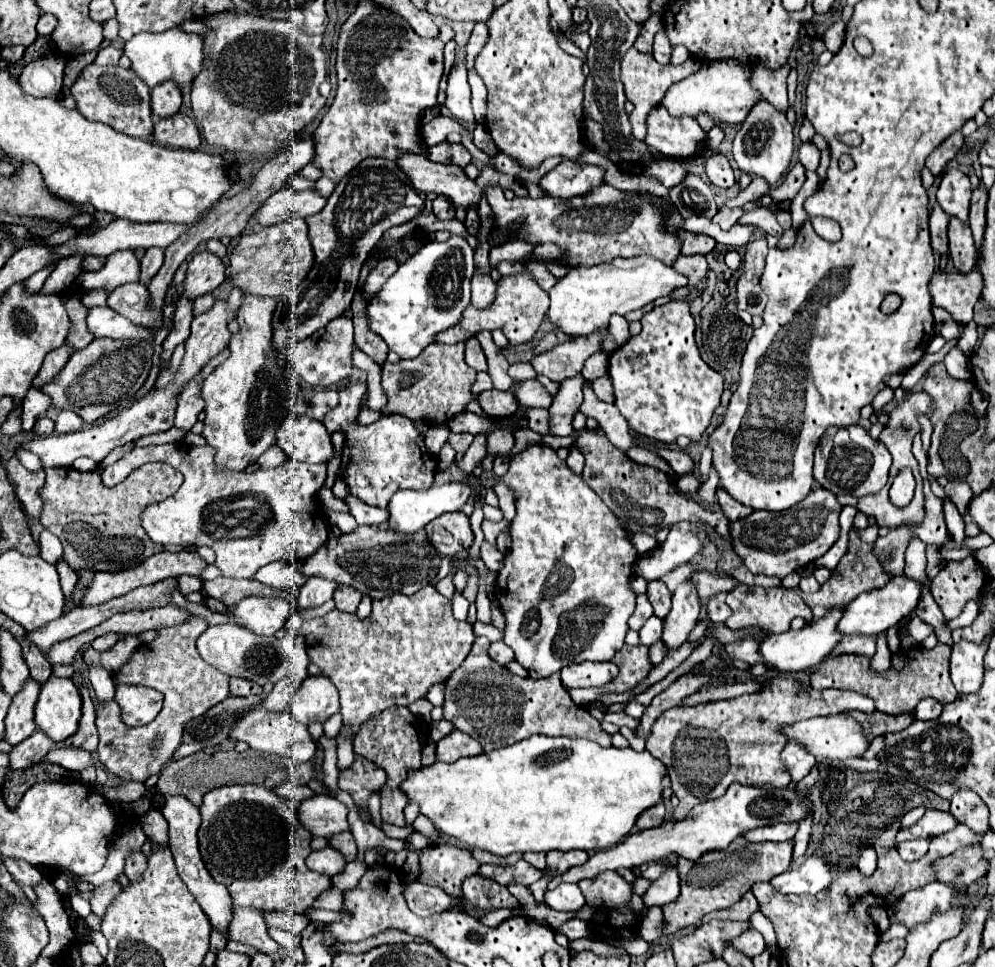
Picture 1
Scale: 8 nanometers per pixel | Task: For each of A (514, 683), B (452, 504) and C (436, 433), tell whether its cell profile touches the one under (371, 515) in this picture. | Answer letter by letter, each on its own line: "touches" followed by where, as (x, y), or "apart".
A: apart
B: touches (388, 517)
C: apart

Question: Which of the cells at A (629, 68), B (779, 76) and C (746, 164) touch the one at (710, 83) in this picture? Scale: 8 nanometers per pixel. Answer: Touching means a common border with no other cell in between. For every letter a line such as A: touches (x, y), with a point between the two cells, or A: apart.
A: touches (681, 80)
B: touches (755, 87)
C: touches (750, 111)

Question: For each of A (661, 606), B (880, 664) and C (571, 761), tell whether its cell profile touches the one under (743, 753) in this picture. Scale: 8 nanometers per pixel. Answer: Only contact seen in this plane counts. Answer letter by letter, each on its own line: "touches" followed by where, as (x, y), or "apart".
A: apart
B: apart
C: touches (659, 759)

